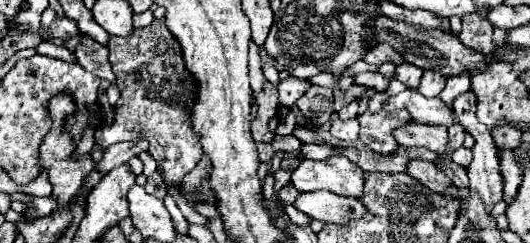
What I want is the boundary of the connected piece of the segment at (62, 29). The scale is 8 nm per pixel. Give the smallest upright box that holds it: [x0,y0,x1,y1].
[41,19,79,39]

